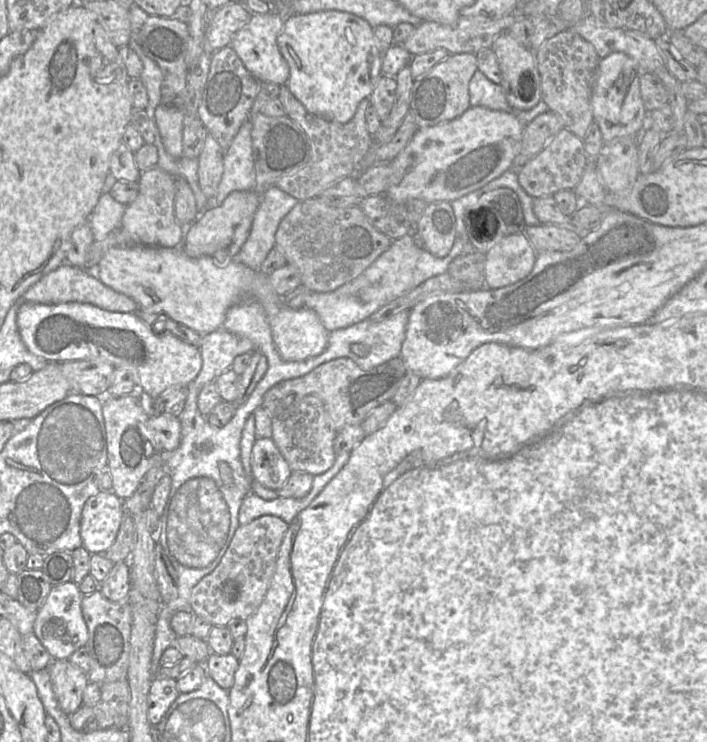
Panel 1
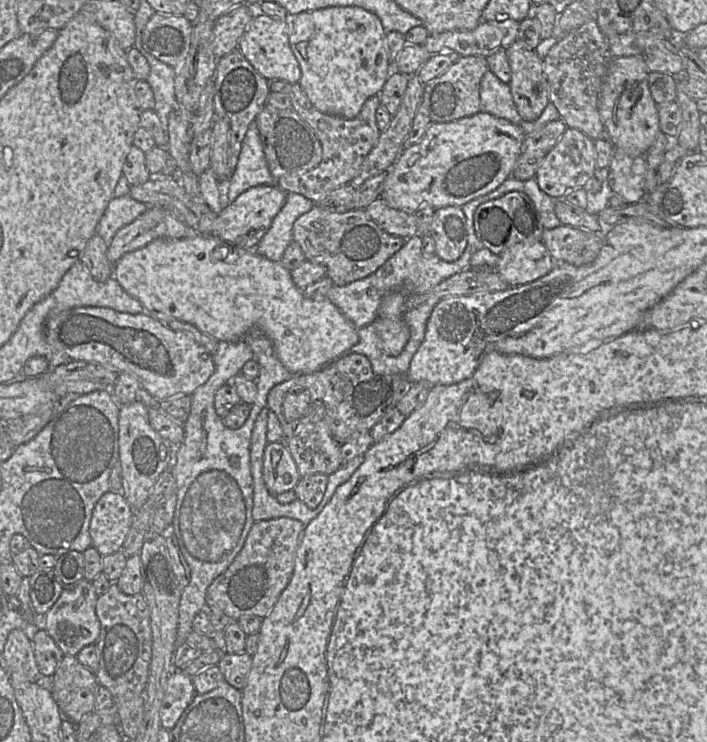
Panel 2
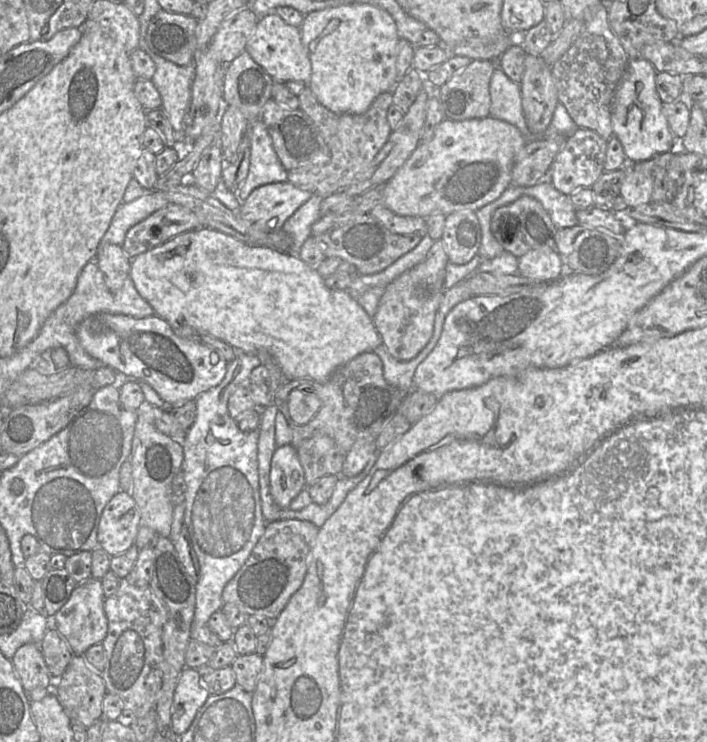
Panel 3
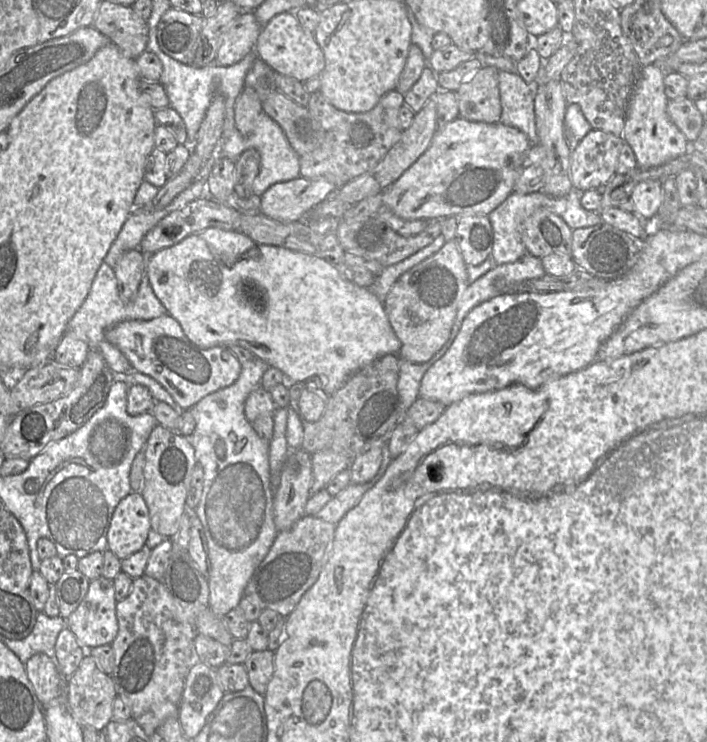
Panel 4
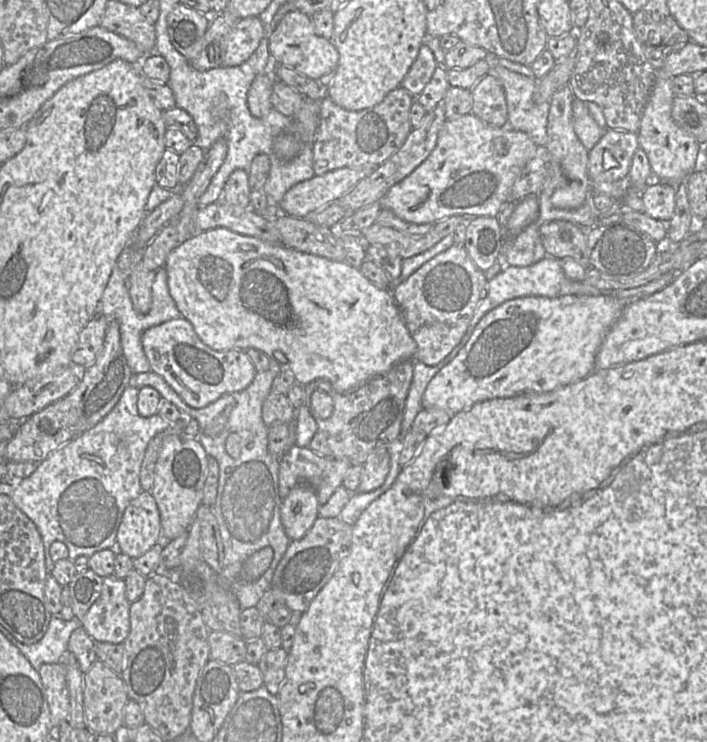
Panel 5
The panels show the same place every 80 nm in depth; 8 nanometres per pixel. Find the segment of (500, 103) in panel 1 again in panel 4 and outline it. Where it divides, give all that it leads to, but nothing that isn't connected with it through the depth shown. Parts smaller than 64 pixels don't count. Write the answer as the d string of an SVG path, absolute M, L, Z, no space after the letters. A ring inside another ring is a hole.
M498 72L501 122L521 130L532 145L540 143L536 130L534 99L537 85L527 83L517 73Z

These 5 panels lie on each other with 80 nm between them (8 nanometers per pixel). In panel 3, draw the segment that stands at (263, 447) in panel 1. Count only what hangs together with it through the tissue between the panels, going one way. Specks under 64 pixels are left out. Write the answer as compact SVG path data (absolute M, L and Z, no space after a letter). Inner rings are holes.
M293 445L277 446L271 459L269 485L281 508L290 508L296 496L306 489L304 470Z

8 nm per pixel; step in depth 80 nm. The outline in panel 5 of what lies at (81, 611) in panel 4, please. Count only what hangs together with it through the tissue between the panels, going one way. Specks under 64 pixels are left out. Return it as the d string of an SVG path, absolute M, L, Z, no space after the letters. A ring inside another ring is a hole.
M106 576L99 598L80 619L81 627L96 643L123 643L130 632L130 605L124 579Z

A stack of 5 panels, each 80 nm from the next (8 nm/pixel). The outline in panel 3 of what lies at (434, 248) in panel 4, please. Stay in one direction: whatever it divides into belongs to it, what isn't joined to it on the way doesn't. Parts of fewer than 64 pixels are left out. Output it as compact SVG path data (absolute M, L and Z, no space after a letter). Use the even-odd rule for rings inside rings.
M428 236L411 251L398 258L384 270L372 275L358 275L347 291L371 317L379 306L387 287L399 276L424 260L436 240Z

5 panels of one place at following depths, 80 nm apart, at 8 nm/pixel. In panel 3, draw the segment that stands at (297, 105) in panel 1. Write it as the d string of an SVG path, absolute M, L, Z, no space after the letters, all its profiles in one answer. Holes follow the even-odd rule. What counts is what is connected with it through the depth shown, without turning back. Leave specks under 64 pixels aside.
M309 88L302 90L298 98L299 109L313 121L329 147L330 160L322 166L308 165L288 172L287 182L324 198L337 191L345 190L387 142L392 132L387 120L387 111L393 105L393 95L391 91L380 94L369 109L360 115L337 114L328 110Z

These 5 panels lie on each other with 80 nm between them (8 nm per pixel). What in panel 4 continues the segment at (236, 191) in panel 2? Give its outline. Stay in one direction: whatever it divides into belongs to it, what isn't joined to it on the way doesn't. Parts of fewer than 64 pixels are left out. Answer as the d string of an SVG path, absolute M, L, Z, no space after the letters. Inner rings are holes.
M263 111L249 139L260 155L260 168L252 185L252 196L262 195L276 183L300 177L300 157L279 124Z

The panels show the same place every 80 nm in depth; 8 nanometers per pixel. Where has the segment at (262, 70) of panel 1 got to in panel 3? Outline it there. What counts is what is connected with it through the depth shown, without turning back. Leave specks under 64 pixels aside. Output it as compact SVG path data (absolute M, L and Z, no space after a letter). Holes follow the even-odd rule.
M276 14L259 17L255 31L246 44L245 51L260 65L274 81L308 83L312 67L301 42L299 27L287 24Z

